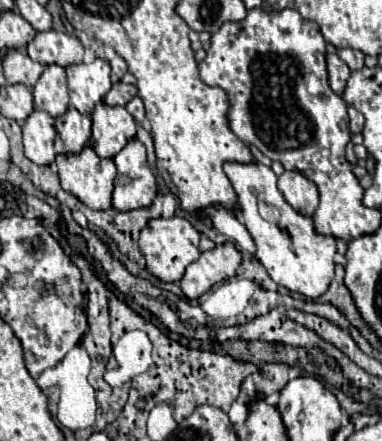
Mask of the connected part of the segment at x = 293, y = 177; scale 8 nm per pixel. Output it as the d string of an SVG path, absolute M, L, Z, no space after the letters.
M285 171L279 177L279 189L295 211L299 211L303 215L315 213L315 209L319 205L319 191L317 191L317 185L313 181L309 181L303 173Z

